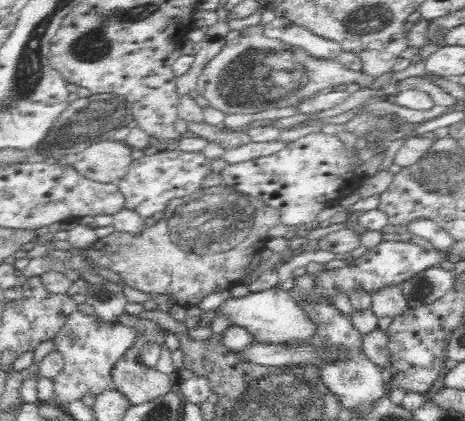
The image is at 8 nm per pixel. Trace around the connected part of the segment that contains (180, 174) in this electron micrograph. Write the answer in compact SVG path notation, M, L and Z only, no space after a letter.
M166 149L152 156L134 159L128 166L128 172L117 181L117 185L120 193L124 195L125 207L146 219L156 212L165 211L172 199L196 192L201 188L202 180L211 172L210 160L202 151L182 152L180 149Z

